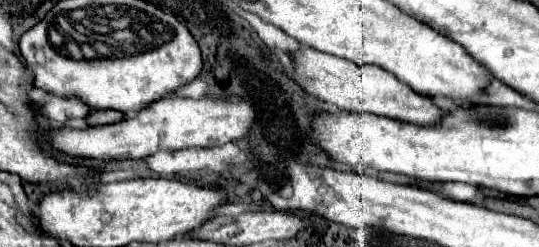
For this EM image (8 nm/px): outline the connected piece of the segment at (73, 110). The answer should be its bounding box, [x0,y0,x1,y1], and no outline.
[42,96,92,124]

